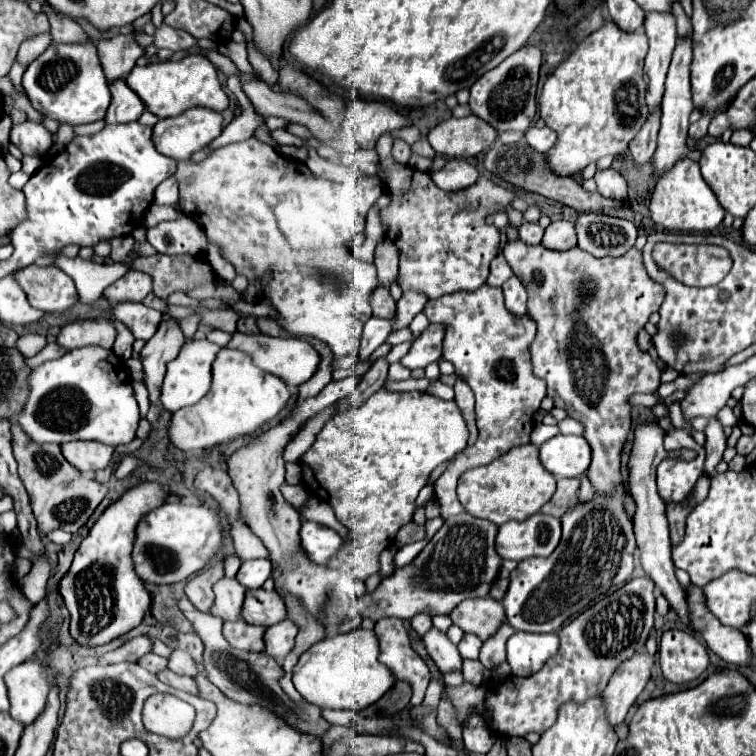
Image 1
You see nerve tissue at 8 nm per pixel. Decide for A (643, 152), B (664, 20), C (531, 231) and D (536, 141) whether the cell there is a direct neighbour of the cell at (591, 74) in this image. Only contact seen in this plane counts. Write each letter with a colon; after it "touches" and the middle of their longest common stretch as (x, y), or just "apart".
A: touches (638, 133)
B: touches (642, 70)
C: apart
D: touches (555, 139)

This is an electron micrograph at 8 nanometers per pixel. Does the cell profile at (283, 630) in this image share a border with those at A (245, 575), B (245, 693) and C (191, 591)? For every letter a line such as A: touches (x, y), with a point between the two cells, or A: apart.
A: apart
B: touches (272, 657)
C: apart

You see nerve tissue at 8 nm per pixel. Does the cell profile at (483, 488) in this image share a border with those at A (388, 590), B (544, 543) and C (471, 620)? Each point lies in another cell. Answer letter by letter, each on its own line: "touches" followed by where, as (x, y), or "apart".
A: touches (481, 517)
B: touches (519, 520)
C: apart

